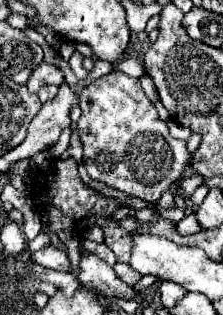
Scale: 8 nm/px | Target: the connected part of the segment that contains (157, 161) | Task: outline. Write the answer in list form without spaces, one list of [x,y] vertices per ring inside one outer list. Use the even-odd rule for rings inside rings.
[[[112,70],[110,74],[88,84],[78,98],[78,104],[82,108],[82,116],[76,128],[84,144],[84,166],[88,170],[88,176],[124,194],[130,194],[148,202],[158,202],[162,192],[168,190],[172,182],[180,178],[191,156],[185,142],[170,136],[168,126],[164,124],[164,120],[158,118],[154,104],[146,98],[140,86],[140,80],[120,70]]]

